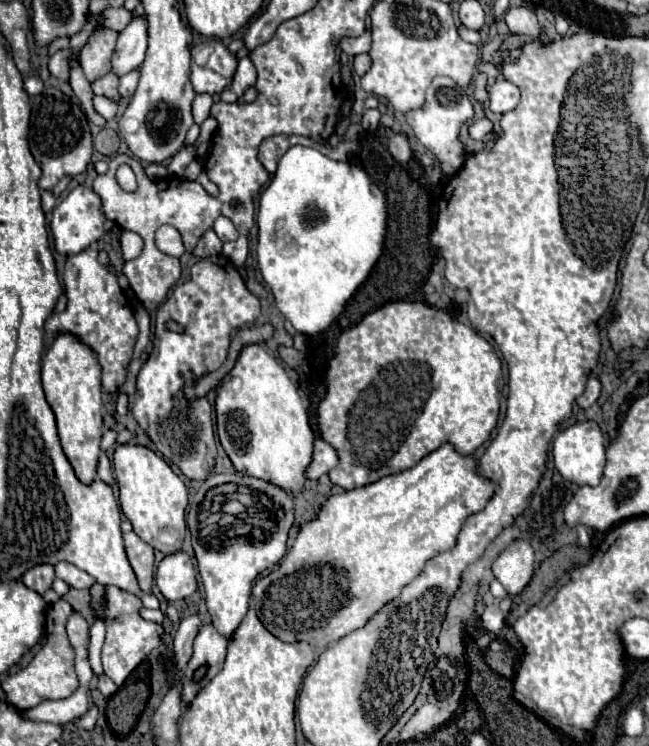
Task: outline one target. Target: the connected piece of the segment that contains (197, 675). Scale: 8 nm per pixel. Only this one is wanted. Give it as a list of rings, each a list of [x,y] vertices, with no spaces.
[[[203,624],[193,644],[193,656],[185,670],[183,702],[189,704],[195,694],[223,668],[229,640],[215,630],[213,624]]]

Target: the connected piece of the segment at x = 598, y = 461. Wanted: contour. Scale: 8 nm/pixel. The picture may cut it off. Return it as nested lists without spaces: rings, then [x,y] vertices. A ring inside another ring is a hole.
[[[585,420],[565,428],[553,442],[553,460],[565,480],[571,480],[579,486],[599,484],[605,468],[605,438],[599,424],[593,420]]]

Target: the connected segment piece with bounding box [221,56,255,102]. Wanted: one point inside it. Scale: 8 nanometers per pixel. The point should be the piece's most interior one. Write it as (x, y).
(245, 76)

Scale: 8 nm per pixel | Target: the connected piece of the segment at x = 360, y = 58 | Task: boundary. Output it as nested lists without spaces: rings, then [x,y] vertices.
[[[357,54],[355,58],[353,58],[353,70],[361,76],[361,74],[365,74],[367,70],[369,70],[369,66],[371,66],[371,58],[367,56],[367,54]]]

